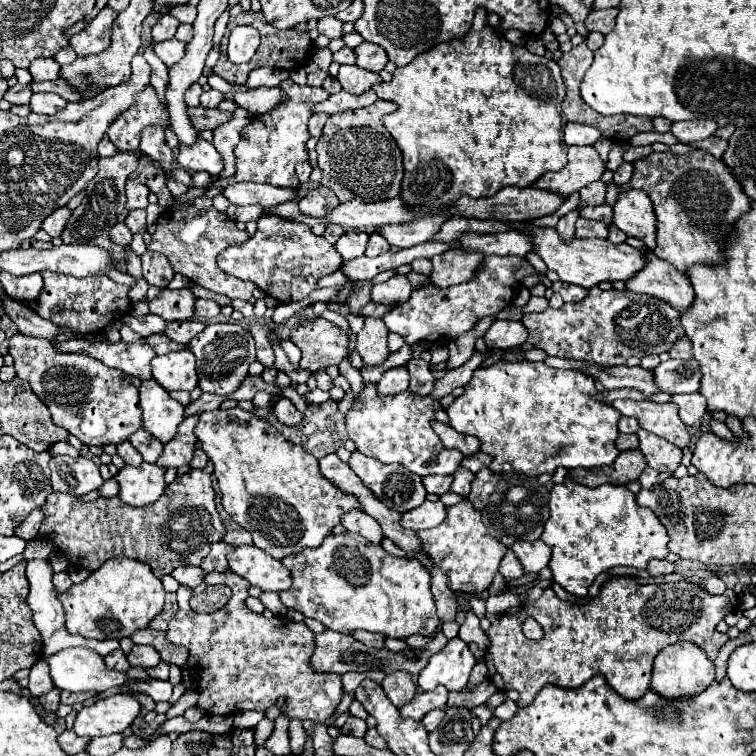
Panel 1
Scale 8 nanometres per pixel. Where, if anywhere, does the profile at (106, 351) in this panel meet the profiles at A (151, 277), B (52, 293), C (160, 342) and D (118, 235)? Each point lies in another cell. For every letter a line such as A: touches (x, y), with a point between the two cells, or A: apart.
A: apart
B: touches (68, 339)
C: touches (150, 346)
D: apart

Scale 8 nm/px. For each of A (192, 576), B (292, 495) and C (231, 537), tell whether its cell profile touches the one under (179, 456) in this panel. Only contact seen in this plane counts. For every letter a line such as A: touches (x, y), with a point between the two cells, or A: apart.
A: apart
B: touches (194, 428)
C: apart

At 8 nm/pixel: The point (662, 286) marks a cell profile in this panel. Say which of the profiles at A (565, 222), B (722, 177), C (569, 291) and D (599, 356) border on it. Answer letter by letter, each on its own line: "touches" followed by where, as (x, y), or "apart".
A: apart
B: touches (668, 262)
C: apart
D: touches (655, 297)

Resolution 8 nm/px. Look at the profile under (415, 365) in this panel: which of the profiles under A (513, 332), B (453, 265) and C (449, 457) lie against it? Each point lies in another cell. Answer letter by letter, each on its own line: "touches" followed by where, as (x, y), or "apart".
A: apart
B: apart
C: touches (417, 394)

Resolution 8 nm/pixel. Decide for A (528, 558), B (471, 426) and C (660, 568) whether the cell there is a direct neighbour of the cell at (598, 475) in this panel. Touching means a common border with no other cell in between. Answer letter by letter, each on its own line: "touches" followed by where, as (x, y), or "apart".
A: apart
B: touches (595, 467)
C: apart

